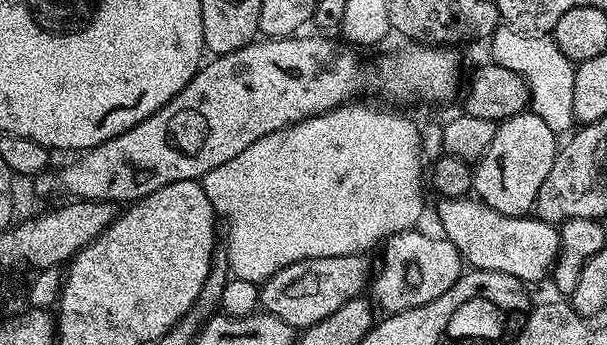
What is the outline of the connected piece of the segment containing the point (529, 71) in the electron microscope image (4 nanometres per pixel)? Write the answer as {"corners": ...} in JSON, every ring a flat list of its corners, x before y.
{"corners":[[500,27,490,37,490,45,490,60,501,67,509,67,509,71,522,77,531,90,530,112,545,119,556,135,566,134,576,124,573,115,575,65,555,46,554,40,547,35,520,33,510,27]]}

